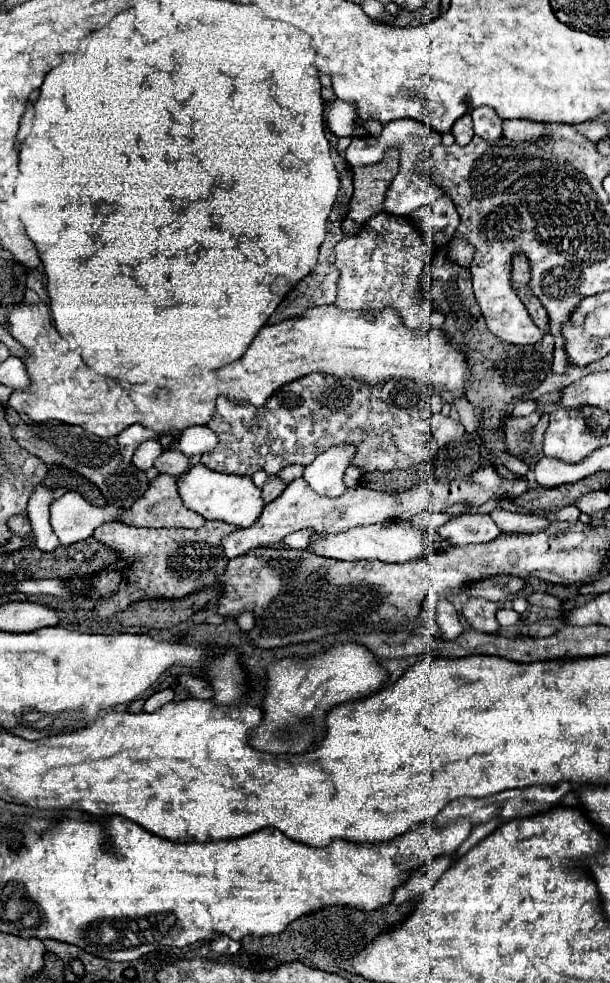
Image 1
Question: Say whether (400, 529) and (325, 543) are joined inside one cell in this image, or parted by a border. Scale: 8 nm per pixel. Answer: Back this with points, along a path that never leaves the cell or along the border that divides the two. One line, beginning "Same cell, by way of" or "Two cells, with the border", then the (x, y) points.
Same cell, by way of (388, 547), (367, 548)

